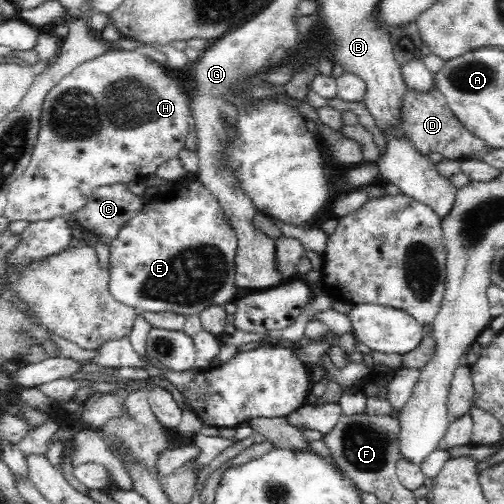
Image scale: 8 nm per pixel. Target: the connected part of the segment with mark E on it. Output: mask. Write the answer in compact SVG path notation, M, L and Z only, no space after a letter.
M182 150L181 161L186 176L178 184L178 191L149 195L144 210L126 222L117 237L109 244L109 291L118 302L145 313L174 311L185 317L198 315L209 306L234 302L235 258L237 236L219 201L198 179L197 154Z

